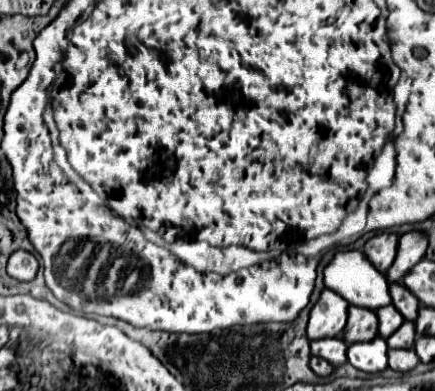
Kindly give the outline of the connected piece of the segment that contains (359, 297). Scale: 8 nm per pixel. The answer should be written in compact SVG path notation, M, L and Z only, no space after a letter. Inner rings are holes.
M349 250L349 252L337 252L335 258L325 268L325 286L343 296L351 306L361 306L367 310L377 310L381 306L391 304L389 298L389 282L385 274L377 272L373 264L367 262L365 254L361 250ZM361 302L381 302L381 304L361 304Z

